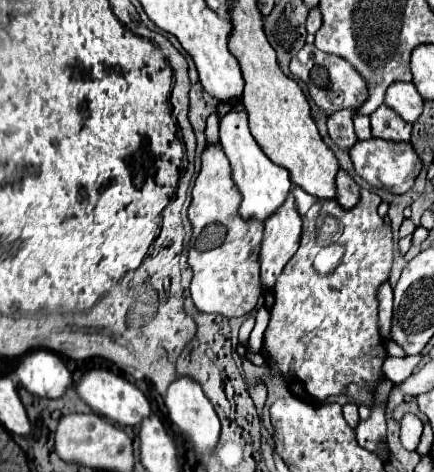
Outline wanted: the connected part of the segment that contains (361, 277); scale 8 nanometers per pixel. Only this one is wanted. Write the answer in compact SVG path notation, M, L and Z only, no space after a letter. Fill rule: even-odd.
M293 187L293 193L295 193L295 201L297 201L297 207L299 207L299 213L303 217L303 233L301 233L301 245L299 245L299 251L291 257L291 261L285 265L283 273L277 277L275 285L273 285L273 307L271 307L271 319L269 319L269 325L265 329L265 335L263 335L263 349L267 351L267 367L281 375L283 383L289 385L291 381L301 381L307 389L309 395L317 397L319 401L325 401L327 397L331 395L345 395L347 393L347 385L349 383L357 383L357 385L365 385L369 391L371 391L371 397L373 397L373 403L377 401L377 387L385 381L385 375L383 375L383 361L387 359L387 351L383 349L381 345L381 335L379 335L379 329L377 329L377 307L379 307L379 301L377 301L377 289L389 279L391 275L391 265L393 265L393 241L391 241L391 227L383 221L383 217L377 215L377 207L381 205L381 197L377 193L371 193L367 189L361 189L361 201L357 203L357 207L353 209L343 209L337 201L321 201L321 199L315 199L307 193L303 193L303 189L297 189ZM331 243L339 243L345 247L345 257L341 261L341 265L331 273L331 275L319 275L315 269L313 269L313 259L315 255L321 251L321 247L327 247Z

